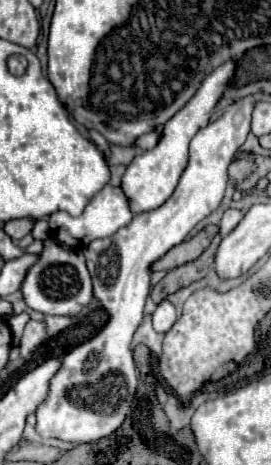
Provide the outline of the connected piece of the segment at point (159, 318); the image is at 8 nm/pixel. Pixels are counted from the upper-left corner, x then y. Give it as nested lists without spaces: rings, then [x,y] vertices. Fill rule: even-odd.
[[[163,300],[153,312],[153,328],[157,332],[167,332],[175,324],[175,306],[169,300]]]

